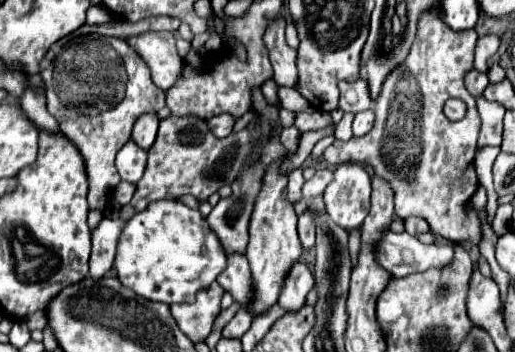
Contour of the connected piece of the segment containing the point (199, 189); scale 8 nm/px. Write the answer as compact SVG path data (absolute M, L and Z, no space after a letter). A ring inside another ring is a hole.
M170 115L160 121L156 143L148 149L144 177L138 181L132 201L120 209L120 219L132 219L132 215L144 211L152 201L178 199L186 193L194 195L198 201L208 199L222 185L230 185L240 175L244 163L252 159L252 155L252 133L248 129L230 133L224 139L216 139L204 119L196 119L196 115Z

